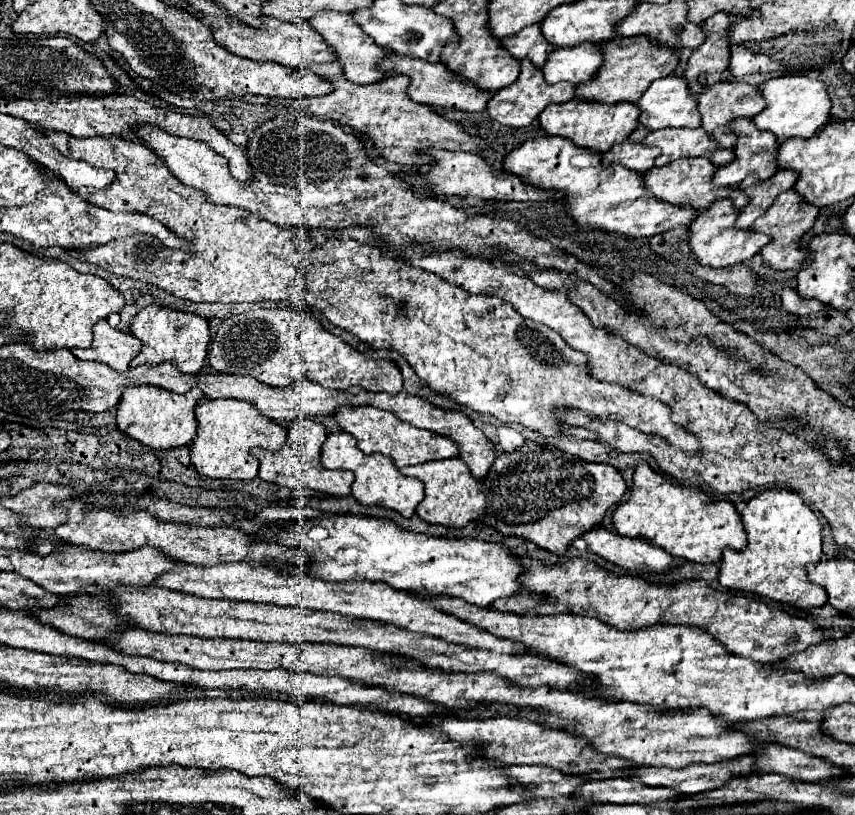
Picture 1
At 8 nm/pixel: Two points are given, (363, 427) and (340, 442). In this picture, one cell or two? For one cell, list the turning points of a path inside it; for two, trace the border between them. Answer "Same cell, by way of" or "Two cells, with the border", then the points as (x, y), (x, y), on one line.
Two cells, with the border (340, 430), (351, 434), (356, 439), (358, 448), (364, 454), (383, 454), (391, 458), (394, 466), (400, 469)

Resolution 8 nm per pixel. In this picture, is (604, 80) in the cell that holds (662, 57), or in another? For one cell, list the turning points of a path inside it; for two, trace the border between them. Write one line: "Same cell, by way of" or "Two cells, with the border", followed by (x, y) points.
Same cell, by way of (612, 70)

